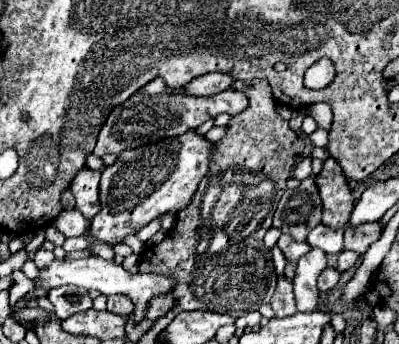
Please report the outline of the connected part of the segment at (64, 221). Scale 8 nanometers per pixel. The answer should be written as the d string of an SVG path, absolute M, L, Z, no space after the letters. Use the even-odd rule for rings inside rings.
M74 208L74 210L62 210L60 216L56 216L56 220L52 222L52 226L66 238L72 238L84 234L84 230L88 228L88 220Z

